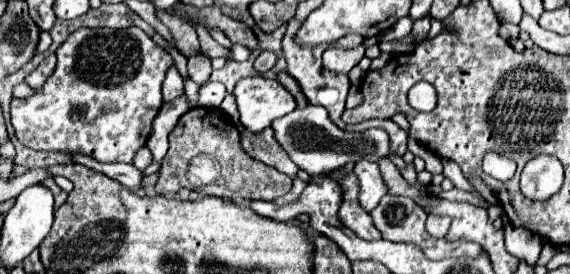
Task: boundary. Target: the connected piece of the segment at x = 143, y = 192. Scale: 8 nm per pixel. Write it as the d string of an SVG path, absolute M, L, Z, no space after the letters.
M72 155L72 159L74 159L74 163L82 163L82 165L94 169L94 171L100 171L100 173L104 173L104 175L120 181L134 195L140 195L140 197L146 197L148 195L148 189L142 185L142 173L134 165L124 165L124 163L98 163L96 159L86 157L86 155Z

